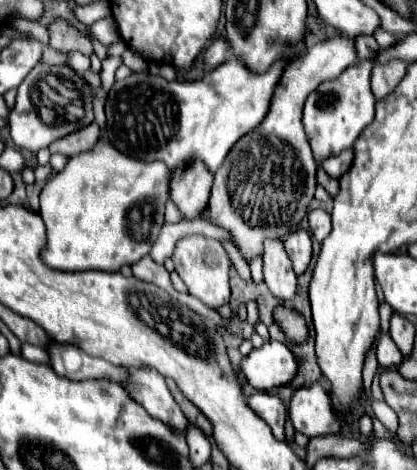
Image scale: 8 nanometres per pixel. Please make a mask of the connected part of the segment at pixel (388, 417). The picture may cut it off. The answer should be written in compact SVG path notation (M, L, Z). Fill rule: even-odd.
M371 398L371 402L373 402L373 412L375 412L375 416L377 416L391 432L395 432L395 430L397 430L397 414L385 404L383 398Z

